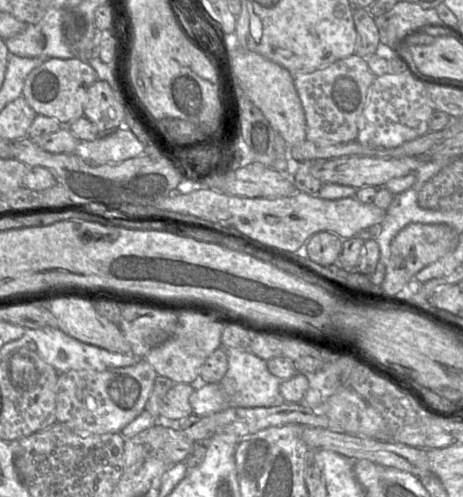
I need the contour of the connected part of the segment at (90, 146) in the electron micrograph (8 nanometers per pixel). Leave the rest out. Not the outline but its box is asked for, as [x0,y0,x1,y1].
[75,126,145,164]

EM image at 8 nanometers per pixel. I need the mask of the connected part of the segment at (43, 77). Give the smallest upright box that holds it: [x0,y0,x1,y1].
[22,58,97,126]

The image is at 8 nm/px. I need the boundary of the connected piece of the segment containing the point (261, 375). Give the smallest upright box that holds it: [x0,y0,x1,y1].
[219,348,284,408]

